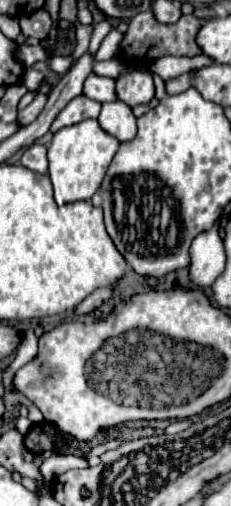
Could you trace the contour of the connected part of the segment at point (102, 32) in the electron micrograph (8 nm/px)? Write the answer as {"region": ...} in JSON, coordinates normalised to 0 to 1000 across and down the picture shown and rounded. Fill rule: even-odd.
{"region":[[[450,40],[446,43],[424,43],[407,53],[407,67],[398,67],[398,79],[390,79],[390,107],[416,107],[416,99],[424,99],[424,91],[433,91],[433,83],[450,79],[450,71],[476,63],[476,43]]]}

